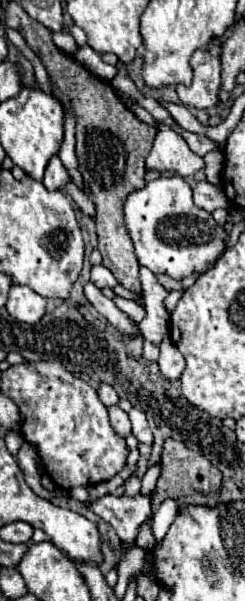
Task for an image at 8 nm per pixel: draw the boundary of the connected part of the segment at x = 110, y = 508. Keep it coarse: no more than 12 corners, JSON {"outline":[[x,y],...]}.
{"outline":[[154,491],[104,495],[90,509],[134,545],[152,517]]}

